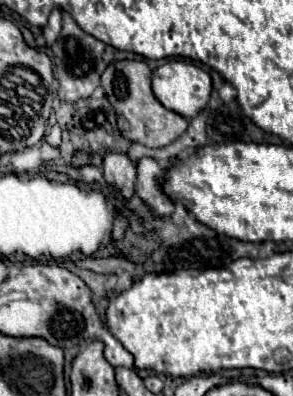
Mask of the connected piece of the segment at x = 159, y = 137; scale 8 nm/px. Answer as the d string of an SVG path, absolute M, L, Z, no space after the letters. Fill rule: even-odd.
M121 60L113 62L101 76L101 84L107 92L111 106L117 112L117 124L125 138L131 142L145 144L147 148L163 148L175 142L189 126L189 120L179 116L177 112L167 110L151 90L151 68L143 60ZM145 118L147 118L147 132L145 132Z

